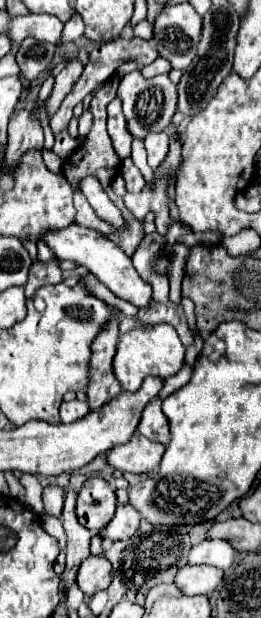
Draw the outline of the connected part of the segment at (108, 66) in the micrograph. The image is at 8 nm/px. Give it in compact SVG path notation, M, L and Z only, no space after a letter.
M118 37L118 39L110 41L110 43L102 43L102 45L94 47L92 53L90 53L90 61L88 61L88 65L84 67L82 77L78 79L78 83L74 85L74 89L64 97L60 109L58 109L58 111L52 115L52 119L50 119L50 129L52 129L52 133L58 135L58 133L66 131L66 127L68 127L68 123L70 123L70 119L72 119L72 109L76 107L76 103L80 103L88 93L92 93L92 91L98 89L106 79L110 79L110 77L116 73L116 69L118 69L124 61L136 61L140 67L144 67L144 65L150 65L156 57L158 57L158 53L154 53L154 45L152 45L150 41L146 41L146 39L140 39L140 37L130 37L130 39Z

